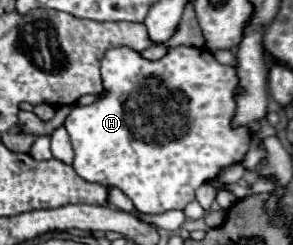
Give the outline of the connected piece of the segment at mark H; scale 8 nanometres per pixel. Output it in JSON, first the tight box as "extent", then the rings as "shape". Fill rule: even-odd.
{"extent":[65,47,251,213],"shape":[[[113,47],[105,53],[103,61],[101,61],[101,77],[103,77],[103,87],[109,91],[107,97],[103,97],[101,101],[93,103],[93,105],[75,105],[73,111],[69,113],[69,117],[65,119],[65,129],[71,137],[71,145],[73,145],[73,169],[79,177],[83,177],[89,183],[103,183],[103,185],[113,185],[119,187],[137,207],[137,211],[141,213],[165,213],[165,211],[173,211],[173,209],[185,209],[191,201],[195,201],[195,191],[203,185],[213,181],[223,169],[227,169],[229,165],[241,163],[243,157],[249,151],[251,145],[251,129],[245,125],[233,127],[233,117],[237,111],[237,95],[243,91],[239,85],[239,77],[237,71],[229,65],[221,65],[219,61],[215,61],[213,53],[205,47],[197,49],[197,47],[175,47],[171,49],[163,59],[159,61],[147,61],[143,59],[139,53],[131,51],[129,47]]]}

